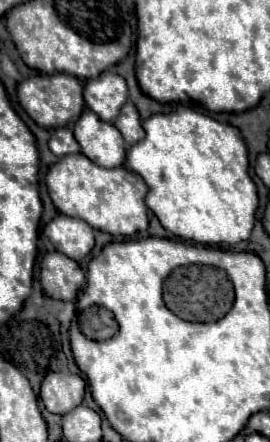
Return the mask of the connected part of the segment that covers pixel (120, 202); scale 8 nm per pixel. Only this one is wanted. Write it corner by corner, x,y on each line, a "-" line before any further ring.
81,153
65,155
49,169
45,181
53,205
63,215
85,219
91,227
111,235
133,235
139,231
147,231
149,209
145,205
145,181
135,171
125,169
123,165
105,169
95,165

